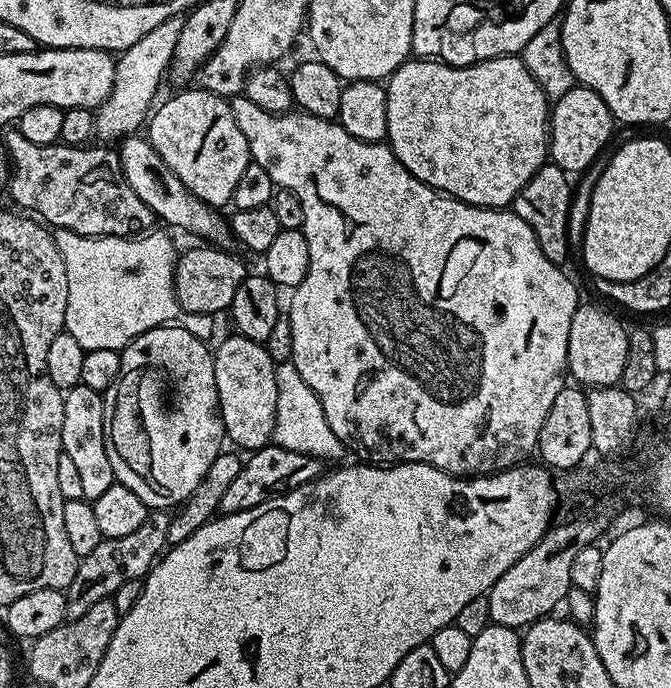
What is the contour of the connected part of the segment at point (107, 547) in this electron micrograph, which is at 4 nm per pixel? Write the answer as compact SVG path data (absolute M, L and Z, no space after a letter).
M164 510L149 511L146 522L138 526L138 530L133 530L130 534L125 534L122 538L110 538L109 536L98 542L94 546L91 554L86 554L76 565L74 582L64 592L66 598L65 621L74 618L82 618L94 602L115 597L118 586L122 582L131 580L143 581L144 577L152 571L153 564L164 555L169 547L168 531L170 530L171 515Z

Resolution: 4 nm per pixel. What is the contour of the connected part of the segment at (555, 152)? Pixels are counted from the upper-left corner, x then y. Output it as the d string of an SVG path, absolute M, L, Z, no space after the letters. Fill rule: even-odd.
M574 86L570 94L562 94L550 108L550 160L569 174L584 172L596 160L596 155L612 136L612 111L594 94L594 90Z

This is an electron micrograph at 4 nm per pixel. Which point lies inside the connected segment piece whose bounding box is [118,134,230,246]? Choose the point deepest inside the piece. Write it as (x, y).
(165, 194)

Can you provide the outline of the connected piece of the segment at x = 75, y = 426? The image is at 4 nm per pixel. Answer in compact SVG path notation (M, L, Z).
M75 384L64 392L64 413L62 414L62 452L74 462L80 475L84 499L91 502L102 498L105 490L110 490L116 475L108 457L106 435L106 400L103 395L85 384Z

